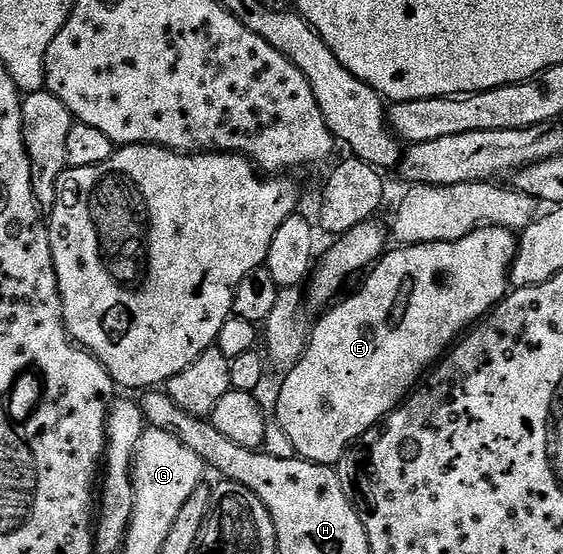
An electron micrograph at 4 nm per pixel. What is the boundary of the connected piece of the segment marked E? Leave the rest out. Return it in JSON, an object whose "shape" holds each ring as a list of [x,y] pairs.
{"shape":[[[485,227],[478,228],[465,238],[449,242],[442,250],[417,250],[408,252],[406,247],[398,249],[398,256],[384,255],[366,273],[367,281],[360,292],[352,294],[348,300],[340,299],[330,310],[324,311],[319,320],[309,332],[307,348],[298,362],[286,373],[283,385],[279,388],[279,401],[275,404],[274,419],[283,428],[289,442],[295,447],[295,455],[300,460],[308,460],[314,464],[338,465],[343,453],[352,447],[351,443],[358,441],[370,428],[375,427],[387,415],[394,412],[400,404],[406,401],[409,393],[424,379],[425,373],[470,329],[479,323],[509,291],[511,261],[515,258],[517,247],[516,237],[507,228]]]}

